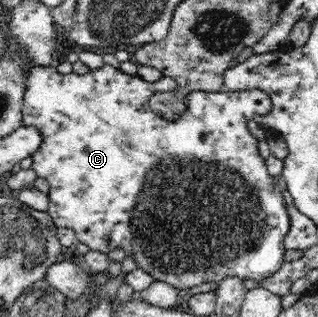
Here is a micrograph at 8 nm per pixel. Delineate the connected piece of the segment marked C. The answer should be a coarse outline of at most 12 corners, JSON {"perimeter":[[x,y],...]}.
{"perimeter":[[29,63],[47,212],[177,290],[284,265],[259,89]]}

